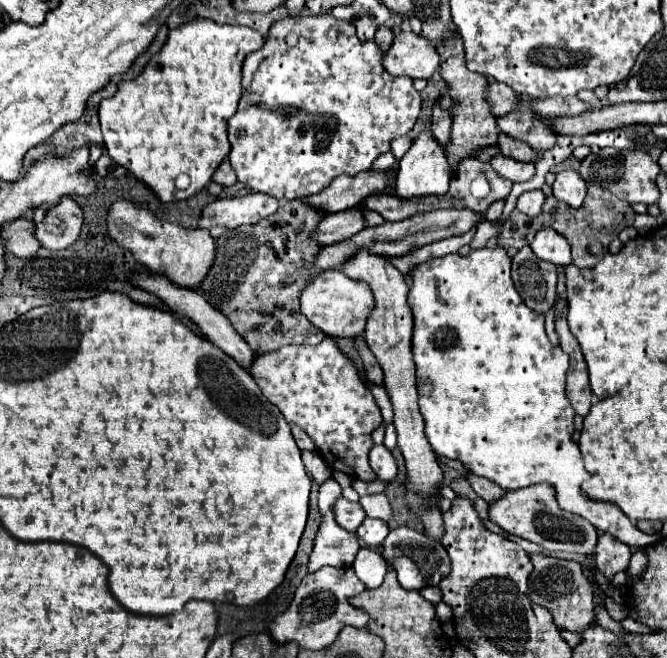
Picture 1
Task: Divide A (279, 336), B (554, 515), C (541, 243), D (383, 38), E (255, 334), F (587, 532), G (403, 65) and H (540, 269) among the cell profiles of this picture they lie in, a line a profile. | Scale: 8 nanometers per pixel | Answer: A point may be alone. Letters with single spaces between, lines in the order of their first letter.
A E
B F
C
D
G
H

